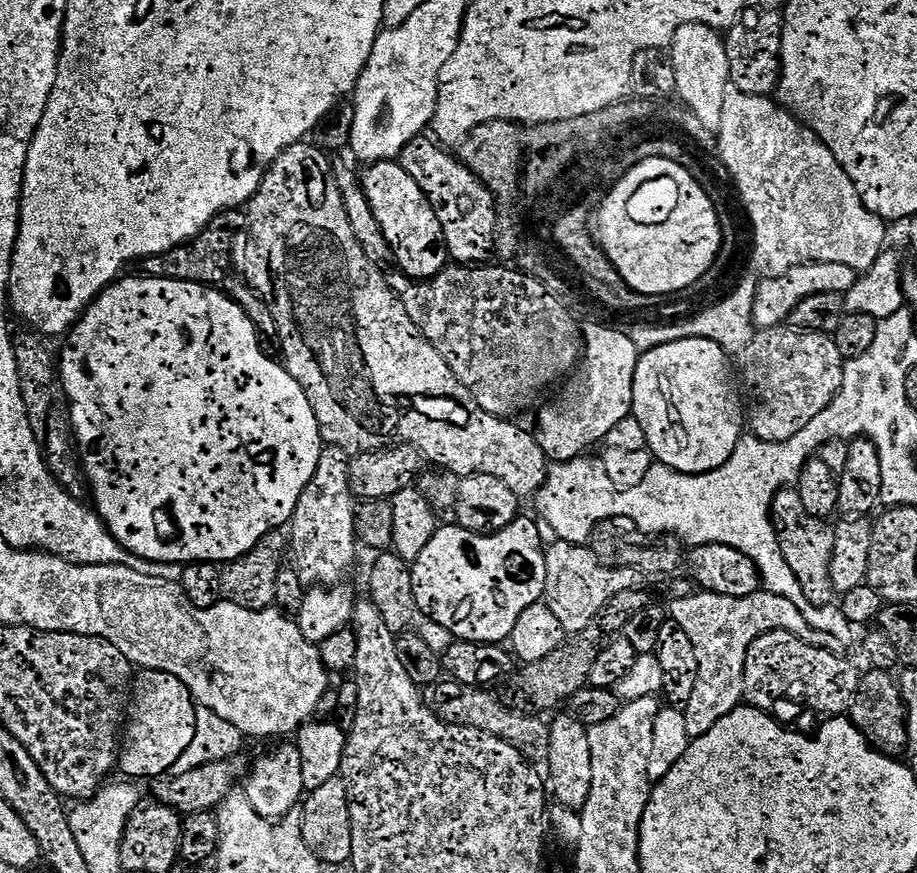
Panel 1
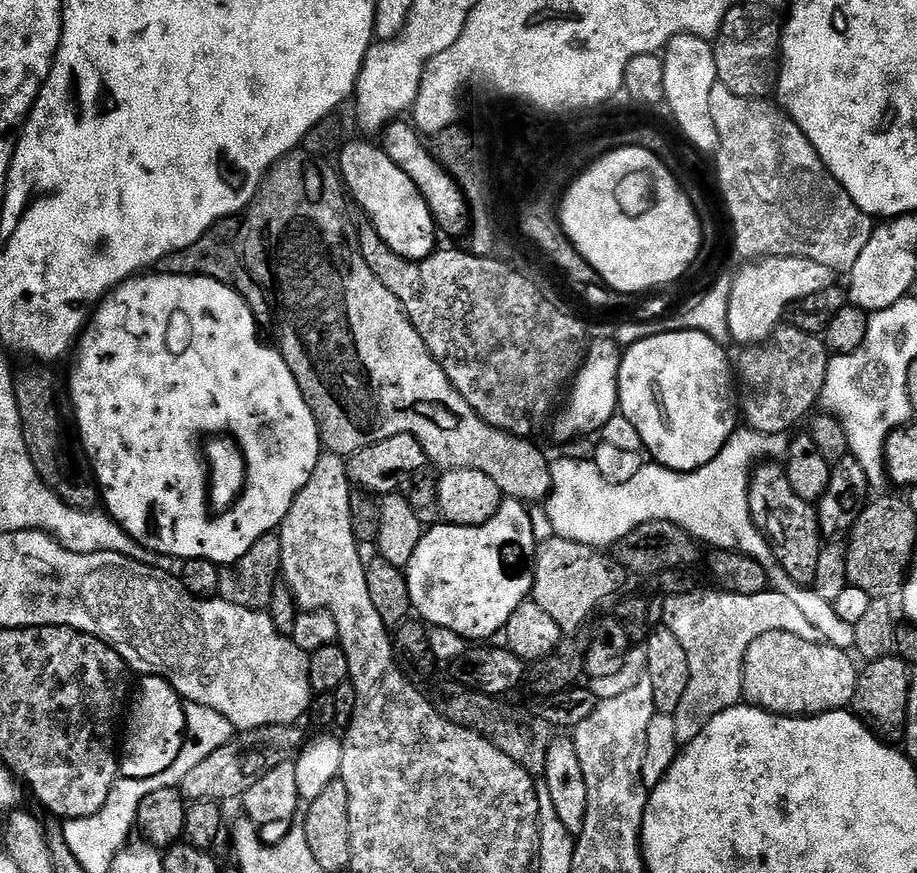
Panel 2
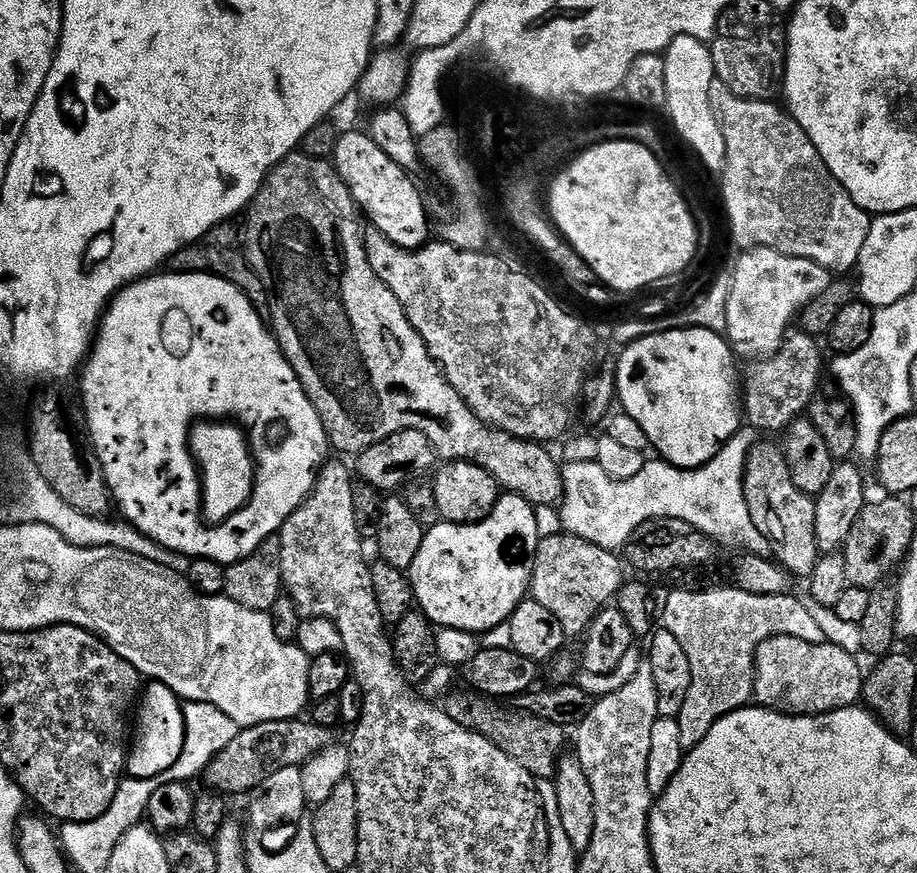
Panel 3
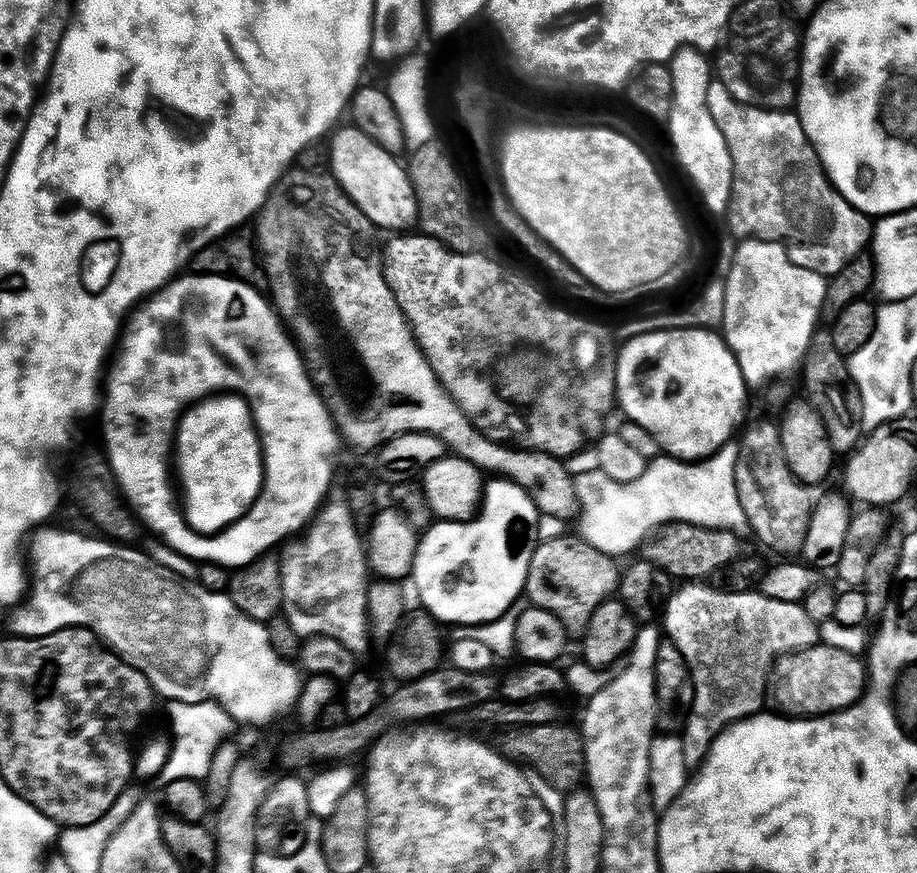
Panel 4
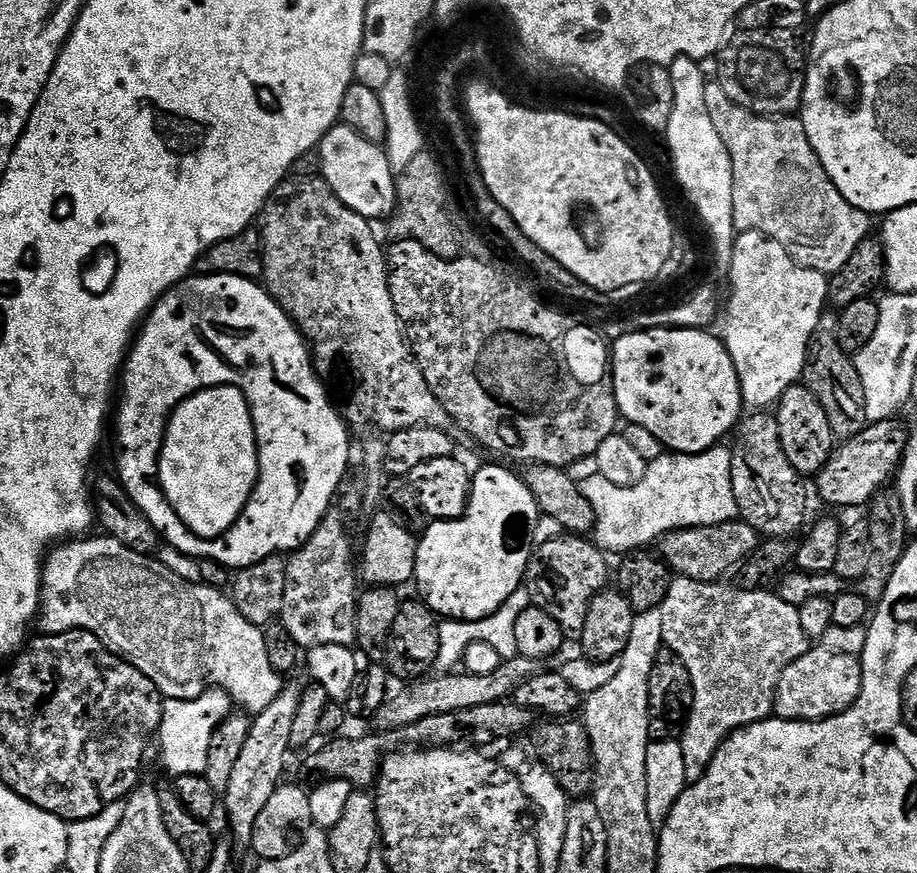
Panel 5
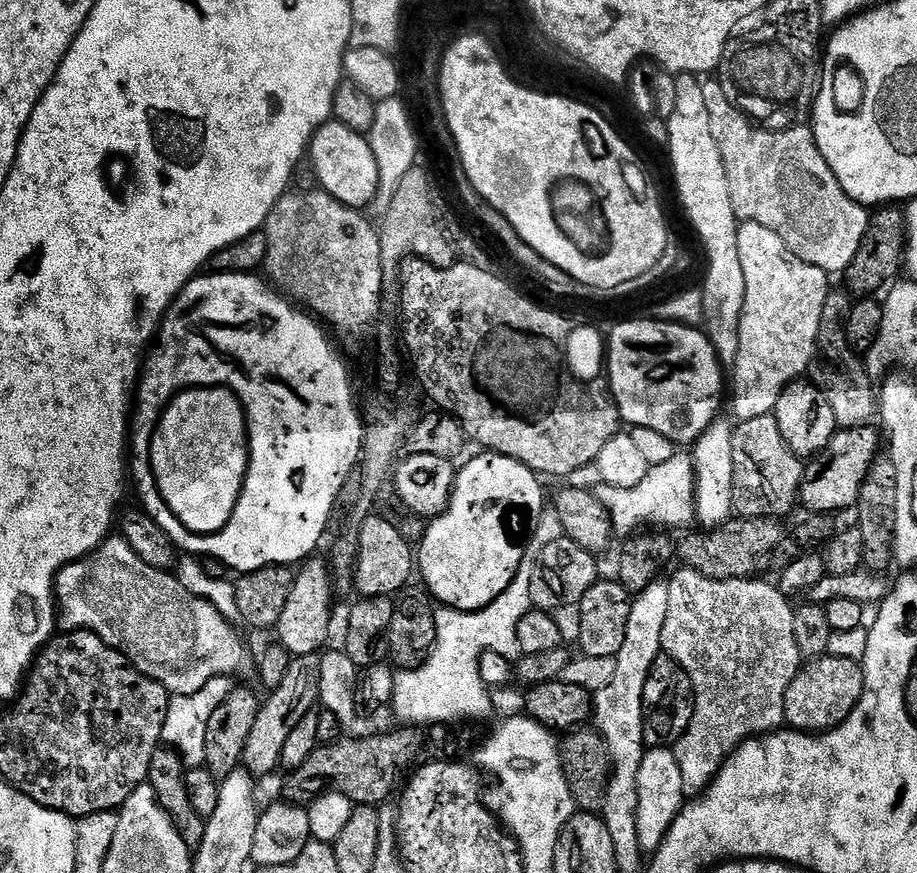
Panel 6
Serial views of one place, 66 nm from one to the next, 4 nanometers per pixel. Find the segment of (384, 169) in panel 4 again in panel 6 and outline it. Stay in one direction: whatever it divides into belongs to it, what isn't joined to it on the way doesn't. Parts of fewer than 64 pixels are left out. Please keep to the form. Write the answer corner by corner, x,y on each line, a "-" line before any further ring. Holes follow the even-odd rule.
329,122
323,124
312,135
310,160
312,168
320,179
319,187
329,192
335,200
350,205
357,210
363,209
376,196
377,188
381,187
378,162
367,139
361,133
350,130
345,124

